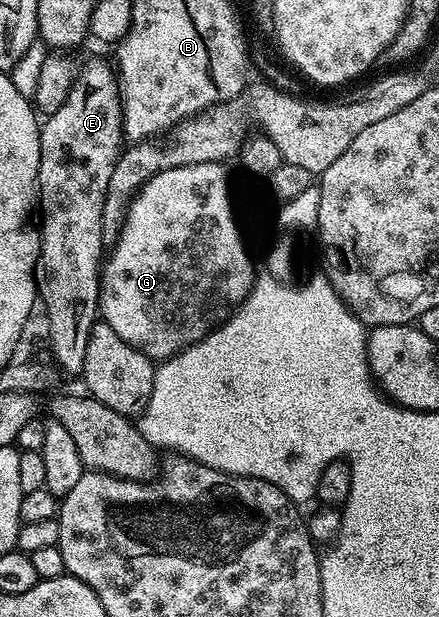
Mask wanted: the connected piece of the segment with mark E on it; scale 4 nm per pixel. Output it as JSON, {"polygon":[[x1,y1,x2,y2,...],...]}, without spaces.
{"polygon":[[92,59,75,72,72,88,62,101,58,113,47,116,40,129,40,172,38,188,38,230,40,232,40,259,36,262,36,285,41,302,50,319,47,342,52,343,51,357,64,373,81,372,84,366,85,342,93,323,98,319,100,305,100,272,106,255,103,239,103,203,111,173,118,162,125,142,124,102,120,99,118,71,111,62]]}

